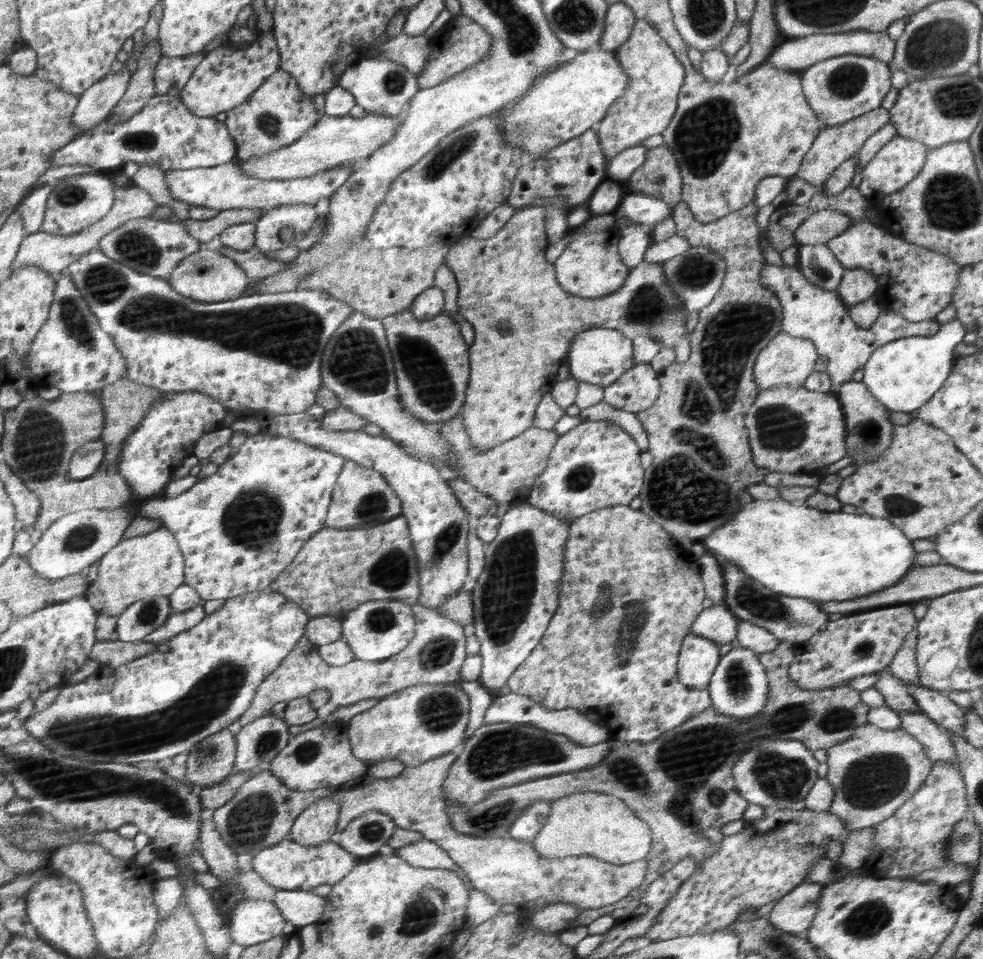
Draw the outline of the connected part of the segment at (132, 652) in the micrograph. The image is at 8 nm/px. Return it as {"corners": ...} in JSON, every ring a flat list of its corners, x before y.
{"corners":[[98,641,94,646,92,658,98,660,101,666,112,668,130,664,133,660,152,654,159,645,152,642]]}

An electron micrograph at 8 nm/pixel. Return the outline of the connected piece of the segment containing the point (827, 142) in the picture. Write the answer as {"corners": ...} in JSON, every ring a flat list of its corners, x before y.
{"corners":[[878,107,876,110,862,114,861,117,856,117,853,118,852,121,845,122,844,125,822,127,820,136,814,141,812,148,805,156,805,160,801,162,801,168,798,169,793,176,808,181,812,189,825,184,826,180,829,180,830,176,832,176,844,162,850,160,850,157,860,152,862,145,864,145,874,133,885,128,891,117,892,115,888,109]]}

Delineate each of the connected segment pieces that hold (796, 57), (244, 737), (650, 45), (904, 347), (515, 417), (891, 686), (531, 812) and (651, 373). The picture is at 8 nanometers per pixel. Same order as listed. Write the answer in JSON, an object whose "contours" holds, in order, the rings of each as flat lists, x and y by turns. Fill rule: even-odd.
{"contours":[[[858,29,838,34,815,34,810,37,789,38,789,40,782,43,782,46,778,46,778,50,774,50,774,54,770,57,769,62,773,63,778,69,786,69,793,72,804,70,812,66,812,64,816,64,816,62,843,54,874,57,892,64,894,51,895,42,890,39,890,35,886,31,870,32]],[[272,714,264,715,249,725,237,728,237,758,235,770,267,767,289,744,289,723]],[[637,20,632,36,615,52,629,74,629,89,614,102,605,118,596,125,606,164,610,164,610,159,618,153,640,145,646,137,662,134,669,128,670,121,676,116,677,102,687,75,673,47,646,20]],[[954,319,941,326,940,332,933,335,904,337,881,346,868,364,862,366,862,383,887,408,894,412,911,413,921,409,944,384,952,370,952,350,962,342,966,327]],[[532,206,526,209,520,209,518,213,514,213,510,220,494,234,494,236,488,239,474,238,472,235,461,235,460,237,452,238,448,242,450,246,450,252,445,264,452,269,454,276,456,277,458,287,458,313,460,316,472,325,474,329,474,342,469,345,469,359,470,359,470,376,468,380,468,388,466,390,466,400,464,400,464,406,462,407,462,418,464,418,464,426,466,432,468,432,469,442,473,445,474,451,487,452,494,449,495,446,505,444,507,441,513,441,514,438,521,436,526,430,533,427,533,422,536,420,537,406,541,402,541,398,546,393,550,393,553,386,556,384,558,368,560,368,563,360,568,356,570,346,573,344,573,340,580,333,585,333,586,330,593,328,606,328,621,331,626,337,635,339,642,335,654,335,662,346,672,346,675,348,675,365,680,365,688,360,690,356,690,341,686,336,686,310,682,306,682,300,674,294,673,287,669,284,669,279,665,276,665,268,658,263,649,263,642,261,633,268,629,274,628,280,625,281,625,285,621,289,618,289,616,293,609,294,608,297,602,298,580,298,574,296,566,291,561,283,556,282,557,274,554,274,554,266,552,263,546,261,545,254,548,252,549,240,546,240,546,233,548,226,544,226,544,209,545,207]],[[880,674,878,682,874,682,874,687,880,691,885,706,898,712,923,712,914,701,914,697,907,690,906,684,898,677,888,674]],[[534,801,530,808,524,809,520,816,516,817,507,836,518,841,530,841,532,843,534,837,548,824,551,815,552,801]],[[638,363,603,388,603,400,626,412,646,410,659,395,659,372,650,363]]]}

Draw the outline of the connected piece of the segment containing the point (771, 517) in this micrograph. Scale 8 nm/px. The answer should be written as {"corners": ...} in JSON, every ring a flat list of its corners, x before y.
{"corners":[[784,499,752,500,733,520,703,542,707,552,720,554,778,594,817,601,849,601,898,584,916,565,912,540,884,518,821,511]]}

